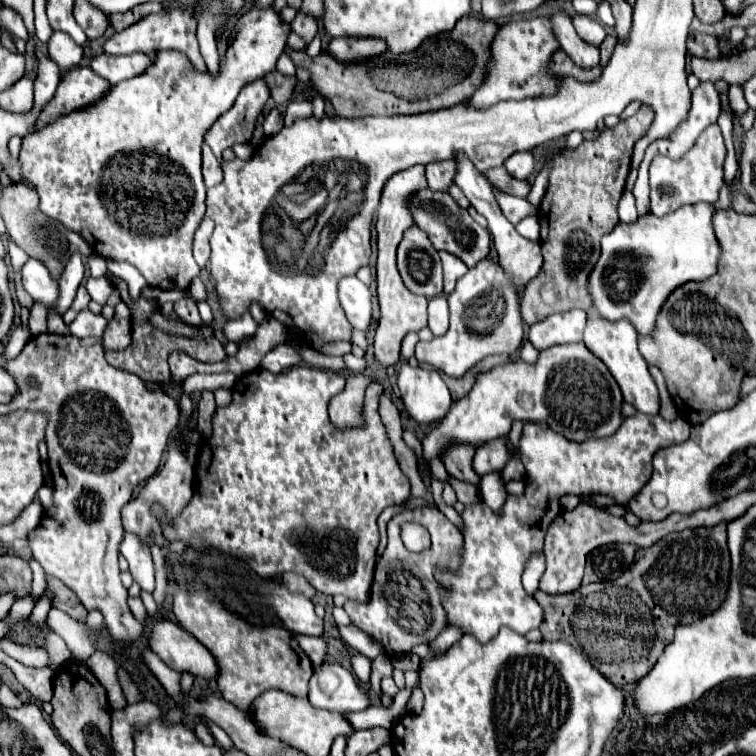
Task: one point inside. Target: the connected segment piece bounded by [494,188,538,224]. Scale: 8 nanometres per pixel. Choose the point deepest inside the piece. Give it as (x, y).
(514, 208)

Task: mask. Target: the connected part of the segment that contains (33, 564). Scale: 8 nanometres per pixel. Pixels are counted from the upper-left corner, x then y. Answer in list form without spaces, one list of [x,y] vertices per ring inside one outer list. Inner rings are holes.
[[[30,560],[30,568],[32,568],[32,572],[34,572],[34,586],[32,586],[32,590],[34,590],[34,596],[38,598],[38,596],[42,594],[42,590],[46,588],[46,586],[44,586],[44,584],[46,584],[46,574],[44,574],[42,566],[40,566],[36,560]]]

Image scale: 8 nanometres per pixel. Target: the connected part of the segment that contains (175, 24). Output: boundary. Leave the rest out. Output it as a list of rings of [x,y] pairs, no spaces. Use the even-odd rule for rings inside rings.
[[[164,10],[160,14],[152,14],[148,18],[142,18],[140,22],[132,24],[130,28],[116,32],[104,42],[106,54],[134,54],[134,52],[158,52],[158,50],[180,50],[188,54],[190,62],[199,72],[204,72],[207,67],[199,52],[196,37],[197,14],[195,12],[184,12],[184,10]]]

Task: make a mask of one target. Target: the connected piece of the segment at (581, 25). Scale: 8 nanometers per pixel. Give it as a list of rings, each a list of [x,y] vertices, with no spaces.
[[[574,16],[572,22],[574,22],[574,28],[576,28],[578,36],[588,44],[600,46],[600,42],[606,38],[604,24],[594,16]]]

